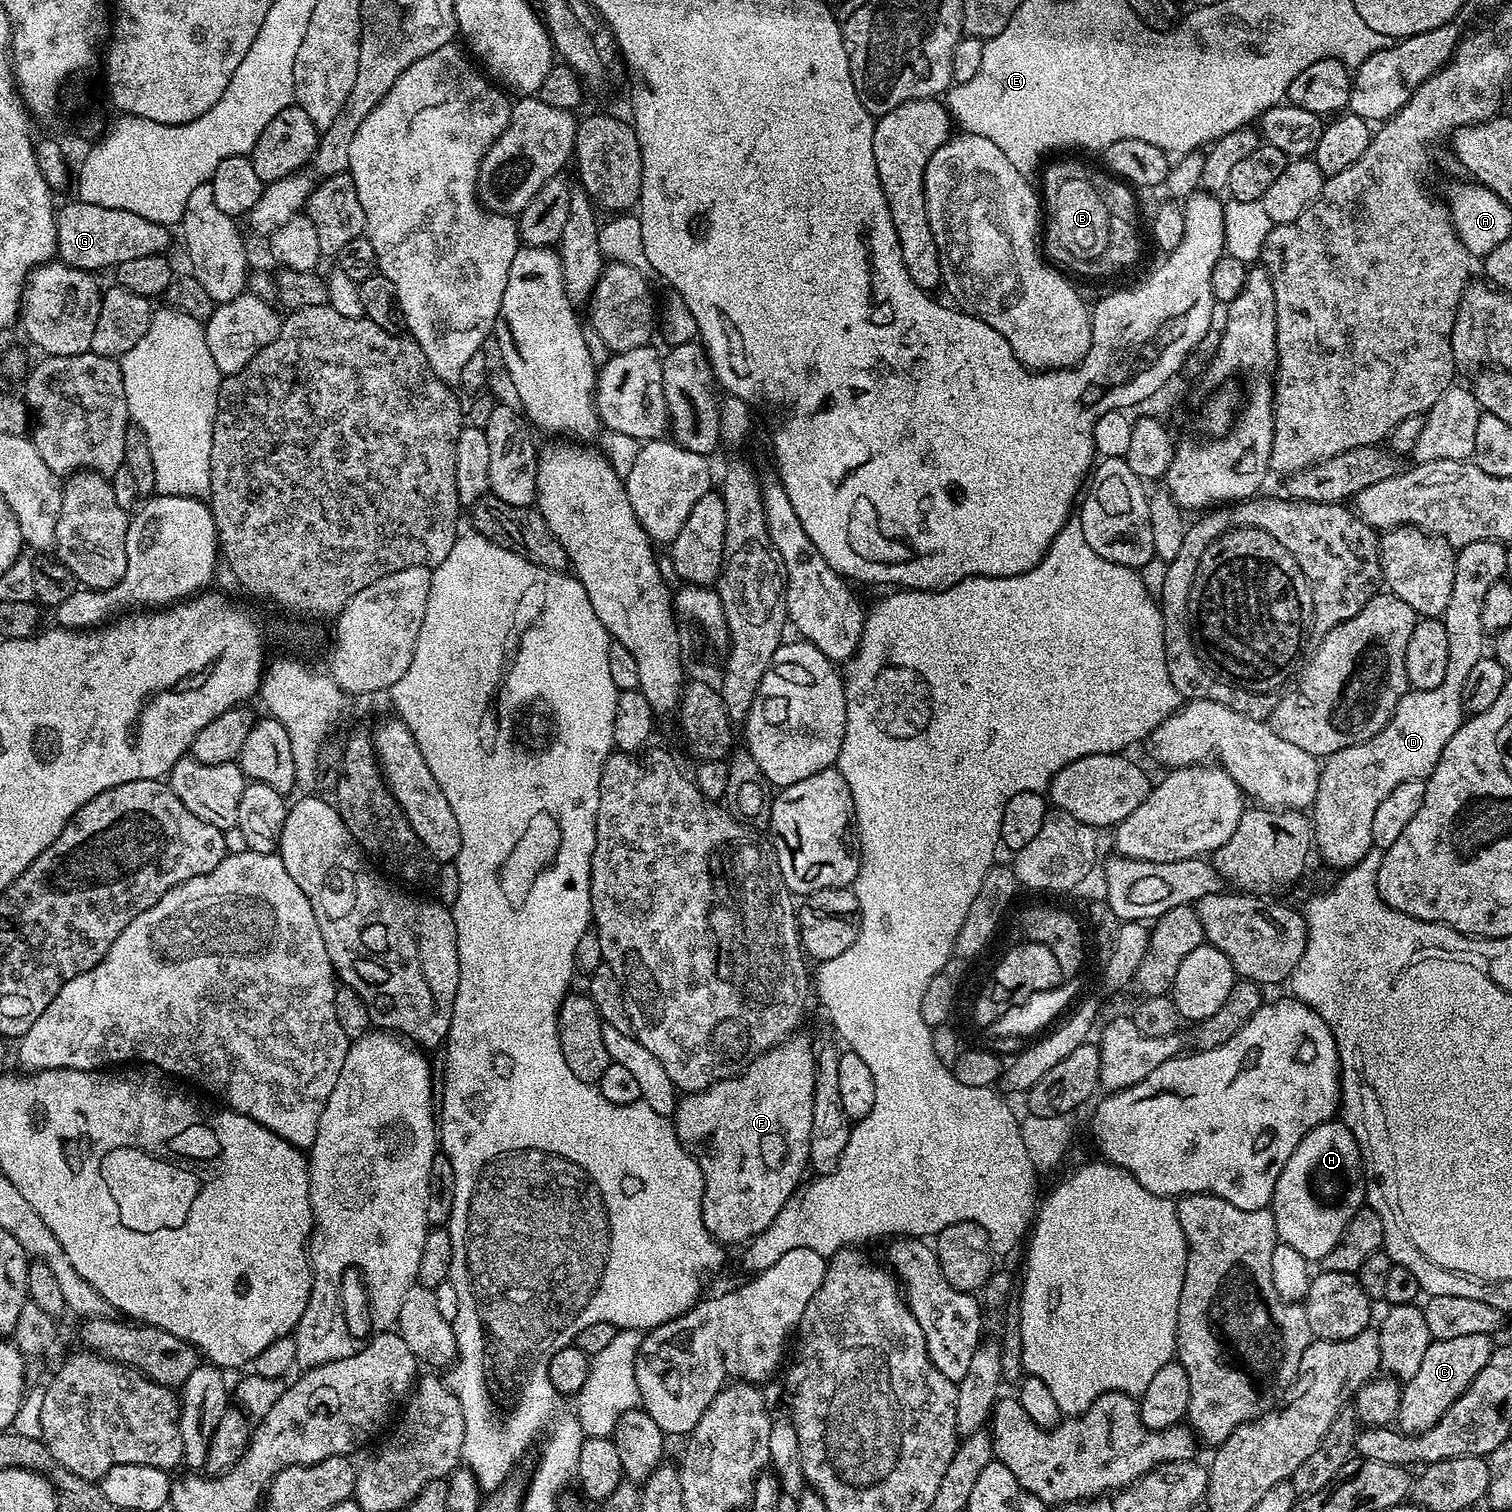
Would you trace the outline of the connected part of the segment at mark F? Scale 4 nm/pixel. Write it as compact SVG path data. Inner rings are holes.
M801 1034L793 1035L791 1038L784 1040L780 1044L775 1044L770 1050L766 1050L761 1054L756 1060L753 1060L751 1064L748 1065L747 1068L744 1069L743 1072L740 1073L739 1076L731 1076L730 1078L726 1078L725 1080L720 1080L716 1084L712 1084L709 1088L703 1088L701 1092L689 1092L687 1094L681 1095L679 1099L676 1101L676 1110L674 1113L674 1127L676 1129L676 1137L682 1142L682 1146L694 1157L694 1159L698 1162L698 1166L702 1170L702 1174L704 1175L704 1197L702 1198L702 1218L704 1219L704 1225L706 1226L706 1230L712 1235L714 1240L720 1241L721 1245L729 1246L728 1244L740 1244L740 1246L747 1245L749 1241L755 1239L760 1232L766 1230L768 1226L772 1222L774 1222L774 1218L778 1217L778 1212L782 1210L782 1206L786 1201L792 1199L794 1193L801 1187L802 1179L800 1180L800 1175L803 1174L804 1168L809 1167L808 1155L810 1154L810 1126L814 1122L814 1082L816 1081L816 1053L817 1049L815 1047L812 1048L812 1044L807 1040L806 1037L800 1036Z

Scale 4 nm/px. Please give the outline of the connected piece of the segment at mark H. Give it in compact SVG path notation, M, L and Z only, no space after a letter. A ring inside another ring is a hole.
M1333 1118L1310 1130L1298 1142L1294 1154L1290 1154L1290 1162L1278 1174L1278 1182L1274 1186L1271 1209L1276 1219L1276 1235L1279 1243L1294 1246L1298 1254L1302 1254L1310 1262L1319 1262L1323 1256L1330 1254L1334 1246L1338 1246L1338 1238L1342 1238L1342 1230L1354 1218L1359 1208L1365 1207L1364 1162L1360 1154L1359 1142L1351 1129L1339 1119Z

